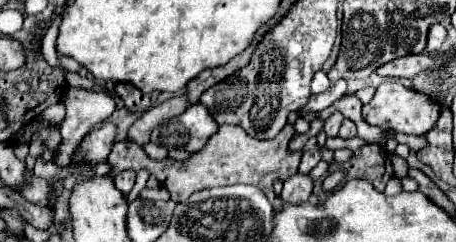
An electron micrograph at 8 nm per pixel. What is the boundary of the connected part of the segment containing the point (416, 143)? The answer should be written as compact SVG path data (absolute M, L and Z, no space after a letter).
M395 133L395 139L400 144L407 145L410 149L419 151L427 144L425 136L415 136L403 133Z

